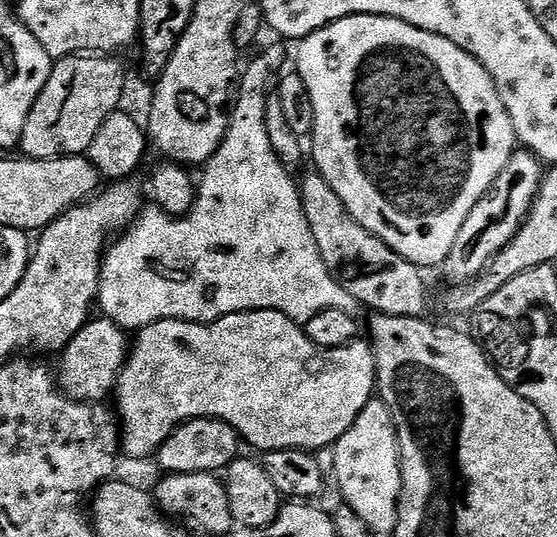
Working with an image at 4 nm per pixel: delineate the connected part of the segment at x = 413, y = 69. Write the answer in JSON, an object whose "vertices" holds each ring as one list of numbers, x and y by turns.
{"vertices":[[346,16,334,20,324,28,318,28,304,40,298,41,299,68,297,74,309,86,309,98,313,98,313,114,315,115,315,164,319,175,324,176,337,190,337,198,353,214,365,230,369,230,377,238,381,238,401,258,419,265,424,270,442,265,447,259,449,250,453,250,453,242,457,242,457,234,461,234,461,226,465,226,465,218,469,218,469,210,481,202,481,198,489,191,495,180,505,170,509,158,517,151,517,141,513,122,501,102,499,88,493,78,468,52,461,50,449,38,441,38,432,32,421,30,403,20,388,16]]}

